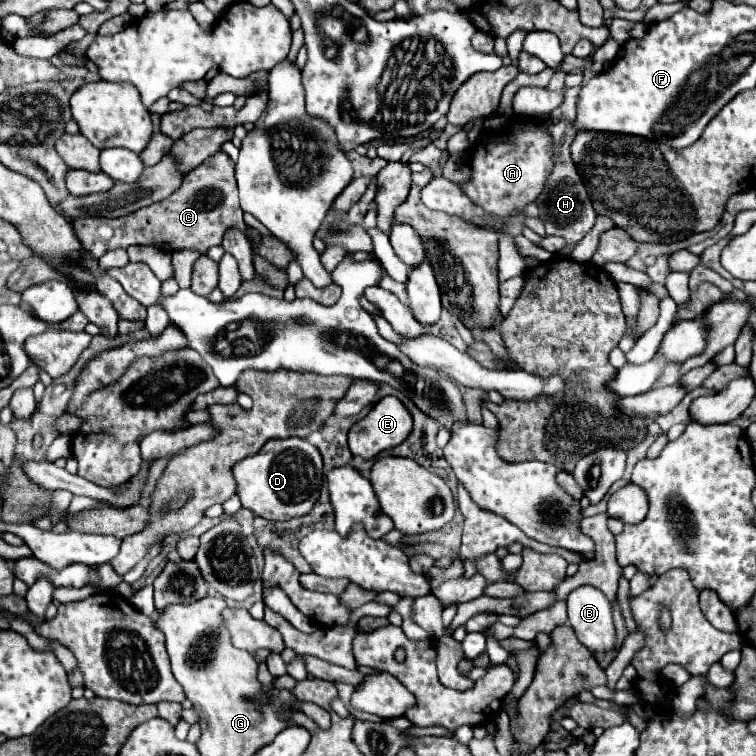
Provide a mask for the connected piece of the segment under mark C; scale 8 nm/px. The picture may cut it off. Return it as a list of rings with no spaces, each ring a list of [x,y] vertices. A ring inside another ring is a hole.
[[[217,151],[213,157],[209,157],[203,165],[197,165],[185,175],[185,185],[173,193],[173,197],[167,197],[165,201],[159,201],[157,205],[139,209],[137,213],[129,213],[129,217],[117,217],[117,219],[101,219],[101,217],[85,217],[85,219],[75,219],[73,229],[79,237],[79,241],[93,253],[97,259],[111,249],[127,249],[129,245],[153,245],[163,251],[177,251],[177,249],[197,249],[199,253],[205,253],[213,245],[221,245],[223,233],[229,227],[237,227],[243,233],[247,233],[247,225],[243,223],[243,211],[237,201],[237,183],[235,183],[235,173],[233,173],[233,159]]]

